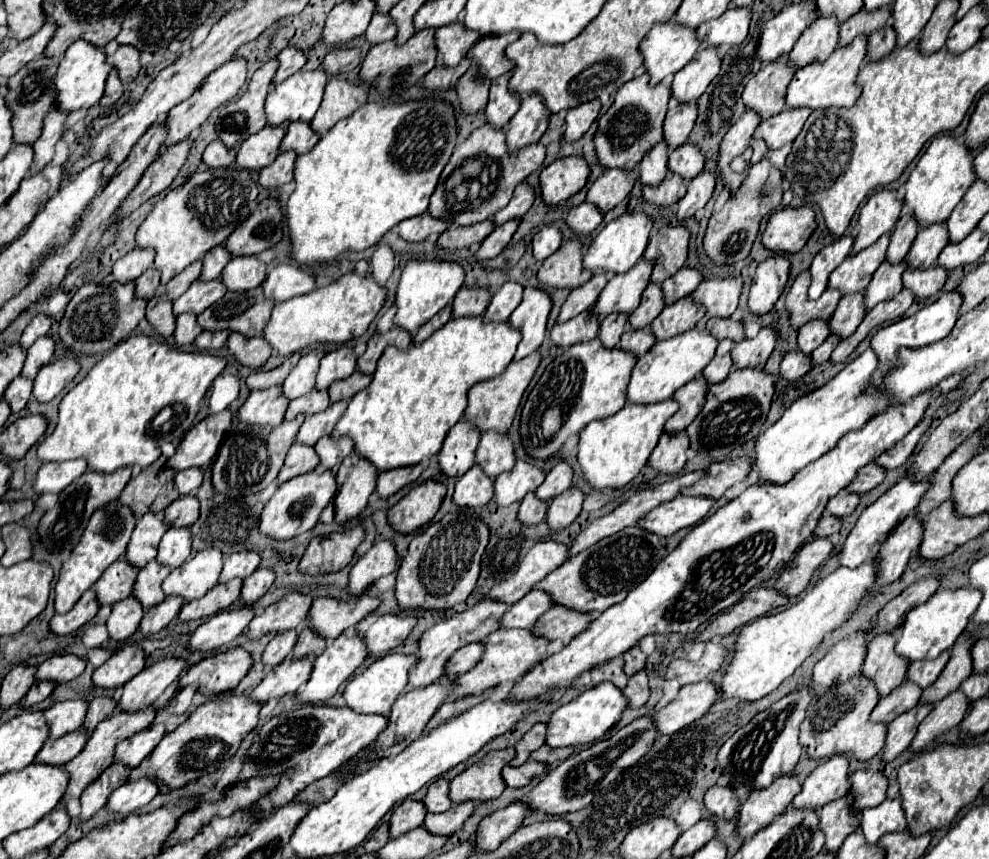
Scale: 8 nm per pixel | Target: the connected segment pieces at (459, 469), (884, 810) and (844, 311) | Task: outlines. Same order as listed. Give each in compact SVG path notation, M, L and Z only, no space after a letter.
M464 419L448 431L440 451L440 467L446 477L462 477L474 465L480 435L480 429Z
M886 799L878 807L868 807L862 811L860 829L866 835L868 843L878 843L886 833L896 833L906 829L906 817L902 809L902 799Z
M850 293L844 295L838 303L838 309L834 311L830 319L830 329L832 333L838 333L842 337L850 337L856 327L862 323L866 317L866 305L864 305L864 293Z

